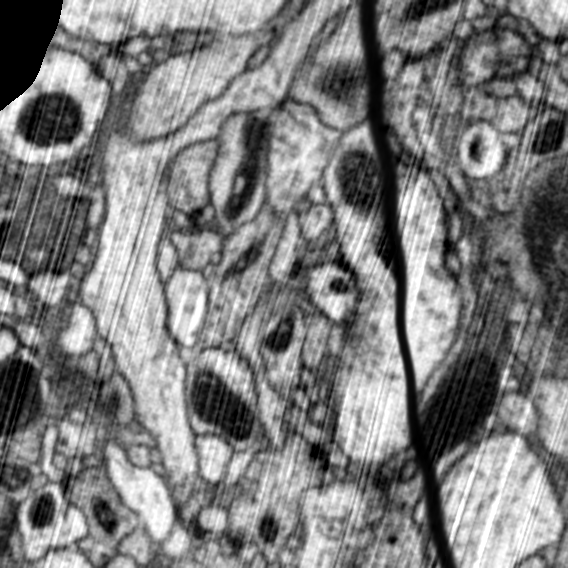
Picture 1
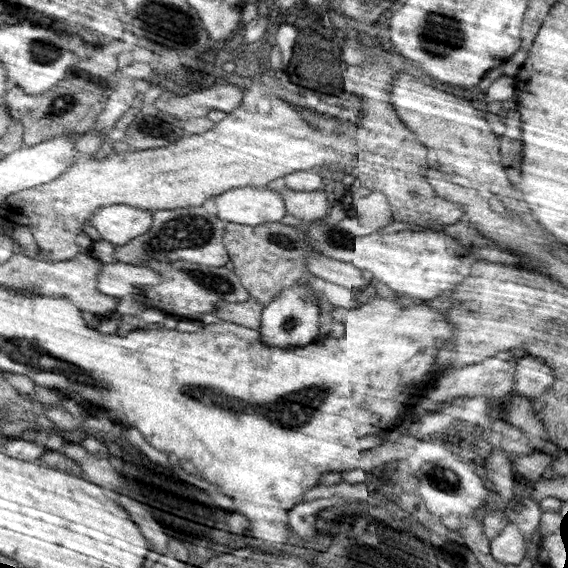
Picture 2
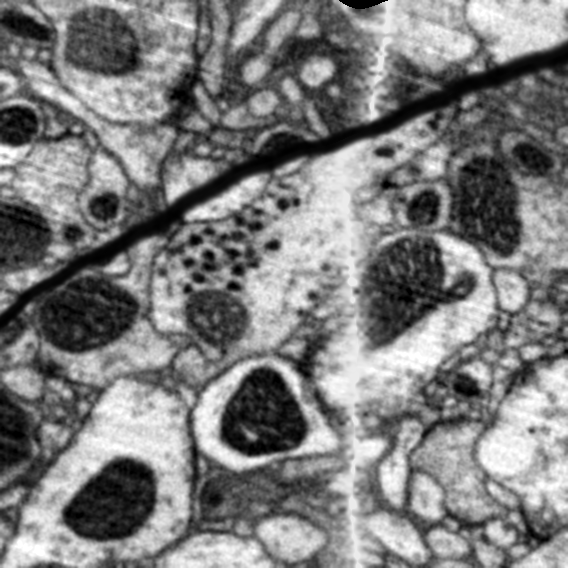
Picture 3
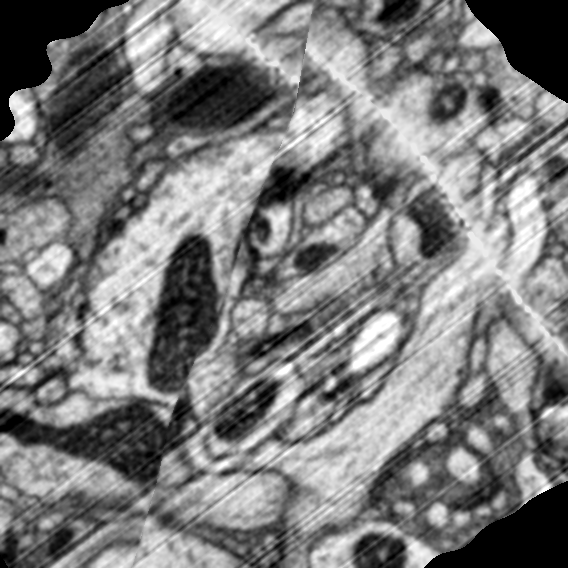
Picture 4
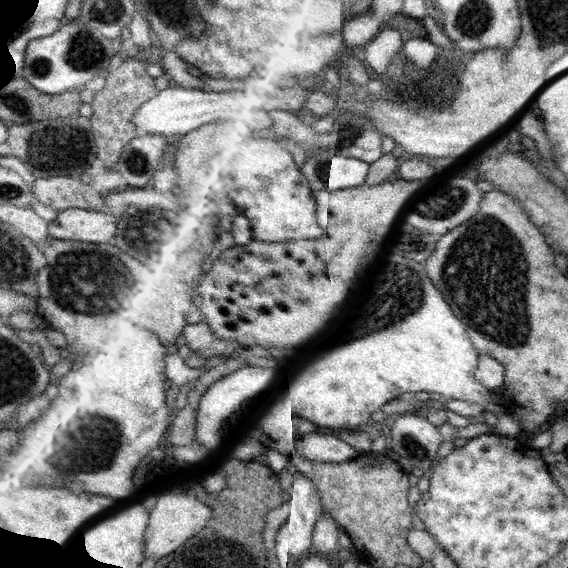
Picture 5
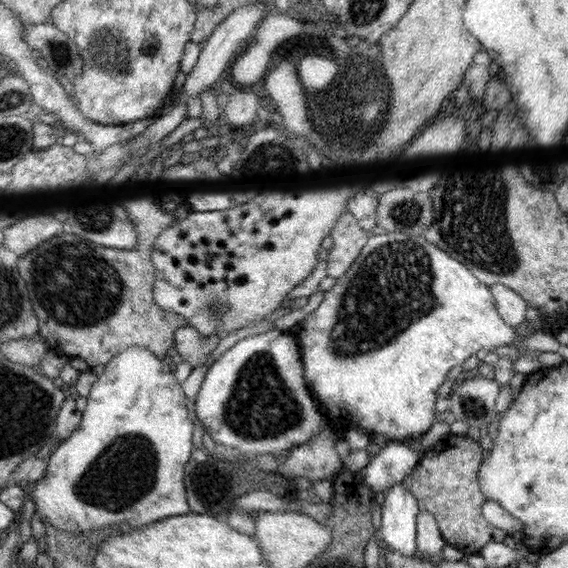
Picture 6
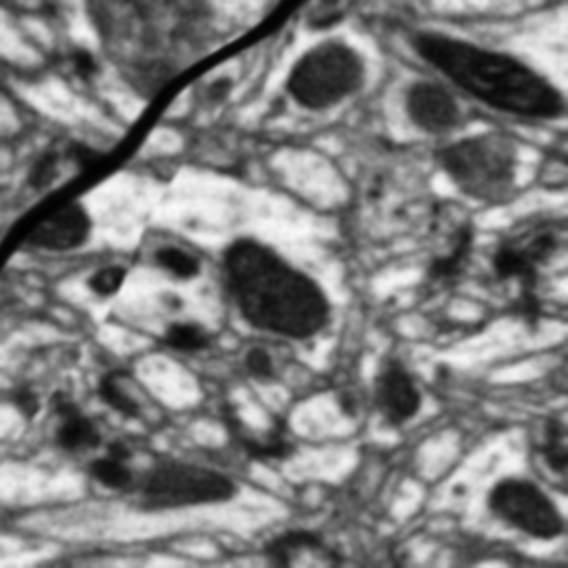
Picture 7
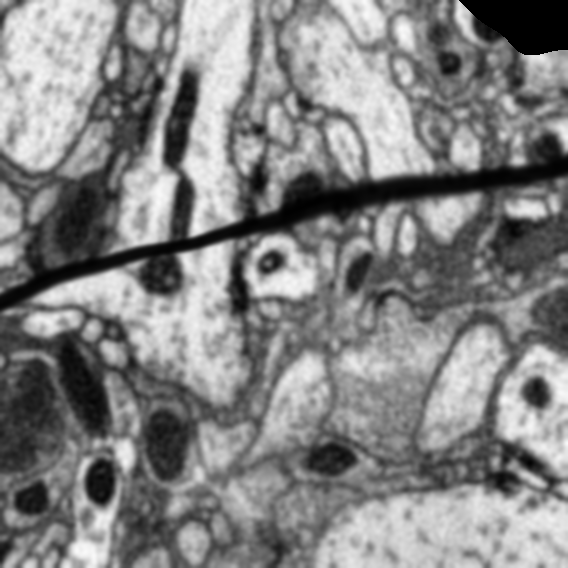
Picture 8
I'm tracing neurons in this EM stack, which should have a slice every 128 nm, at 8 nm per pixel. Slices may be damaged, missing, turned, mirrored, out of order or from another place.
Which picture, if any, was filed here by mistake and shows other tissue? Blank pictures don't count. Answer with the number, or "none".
7

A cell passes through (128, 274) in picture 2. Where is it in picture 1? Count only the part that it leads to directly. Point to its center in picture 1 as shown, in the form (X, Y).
(272, 408)

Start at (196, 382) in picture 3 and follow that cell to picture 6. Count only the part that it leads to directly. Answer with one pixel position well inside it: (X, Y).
(194, 350)

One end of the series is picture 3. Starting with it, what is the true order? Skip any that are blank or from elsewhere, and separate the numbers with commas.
3, 6, 5, 4, 1, 2, 8

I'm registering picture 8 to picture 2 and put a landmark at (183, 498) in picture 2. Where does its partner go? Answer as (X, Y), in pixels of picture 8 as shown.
(87, 226)

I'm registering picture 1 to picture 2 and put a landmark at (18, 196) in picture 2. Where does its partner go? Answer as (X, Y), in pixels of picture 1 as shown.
(191, 539)

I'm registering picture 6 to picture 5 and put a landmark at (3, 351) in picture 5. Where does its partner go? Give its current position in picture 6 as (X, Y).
(27, 390)

